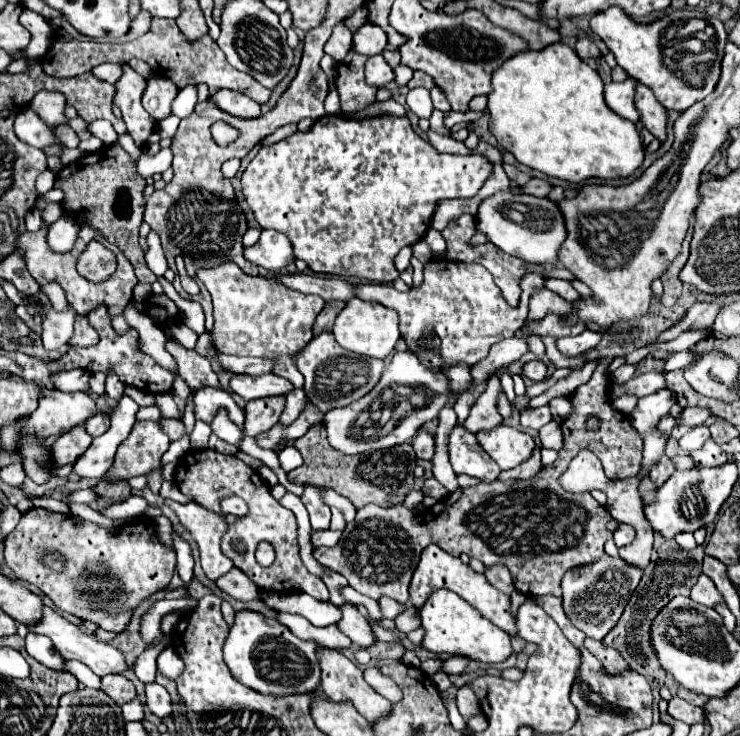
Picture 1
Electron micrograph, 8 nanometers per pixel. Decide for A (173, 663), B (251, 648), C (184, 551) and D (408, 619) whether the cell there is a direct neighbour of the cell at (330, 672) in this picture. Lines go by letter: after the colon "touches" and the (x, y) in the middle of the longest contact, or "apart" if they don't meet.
A: apart
B: touches (320, 666)
C: apart
D: apart

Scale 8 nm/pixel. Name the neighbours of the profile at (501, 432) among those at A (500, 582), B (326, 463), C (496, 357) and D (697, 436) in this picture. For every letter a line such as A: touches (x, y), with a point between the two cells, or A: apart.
A: apart
B: apart
C: apart
D: apart

